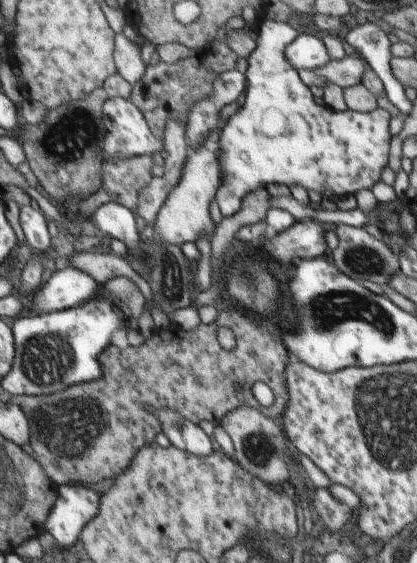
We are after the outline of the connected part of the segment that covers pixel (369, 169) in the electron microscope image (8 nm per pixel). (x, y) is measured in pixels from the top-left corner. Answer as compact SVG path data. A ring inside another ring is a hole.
M262 20L258 21L255 26L258 32L258 42L256 50L247 58L248 69L246 70L246 76L248 77L249 87L246 88L246 98L244 98L244 104L241 105L241 109L237 114L232 115L228 122L223 125L219 134L218 140L218 160L220 160L220 166L222 166L222 184L218 186L218 190L215 194L216 202L220 208L220 212L224 218L234 216L238 214L238 208L240 208L240 200L242 196L246 196L250 190L256 190L258 186L266 186L270 182L278 182L278 184L288 184L288 182L294 182L295 185L302 186L305 190L314 190L318 192L320 196L331 200L340 199L342 196L356 195L358 191L364 189L371 189L376 184L384 170L384 166L388 164L388 152L390 148L390 132L388 132L388 120L390 120L390 113L386 112L386 108L376 108L372 112L361 113L347 109L346 111L335 111L330 109L326 105L317 104L314 100L312 88L306 86L302 79L299 77L298 70L289 63L289 59L285 56L285 51L288 49L290 43L299 35L298 32L286 23L286 21L278 20Z

